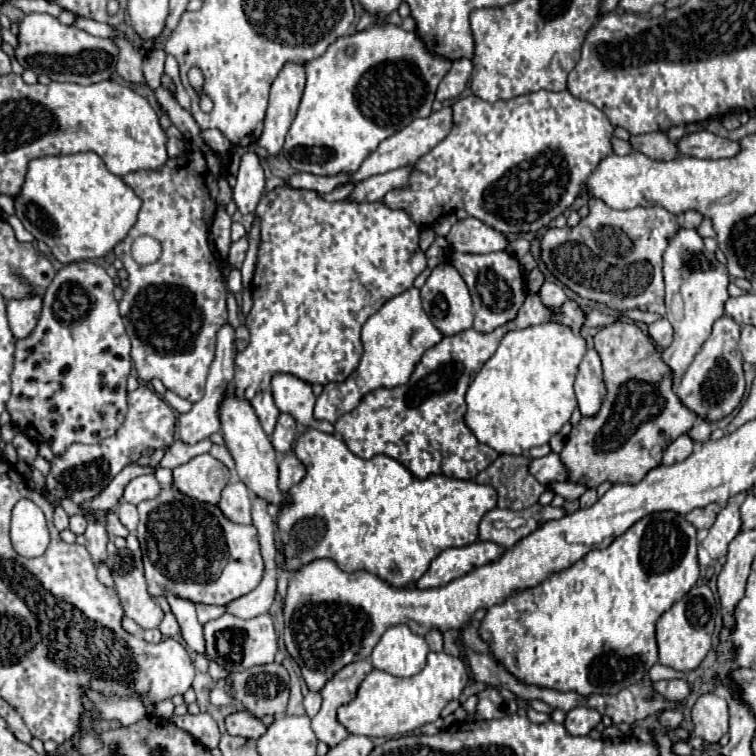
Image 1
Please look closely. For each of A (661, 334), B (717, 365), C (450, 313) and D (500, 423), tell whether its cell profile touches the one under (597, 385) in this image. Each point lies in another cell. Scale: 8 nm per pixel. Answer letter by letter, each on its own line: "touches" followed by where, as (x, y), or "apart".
A: apart
B: apart
C: apart
D: touches (576, 376)

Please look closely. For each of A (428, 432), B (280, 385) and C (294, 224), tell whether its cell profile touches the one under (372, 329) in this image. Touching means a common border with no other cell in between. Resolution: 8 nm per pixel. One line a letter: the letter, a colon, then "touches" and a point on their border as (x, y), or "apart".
A: touches (389, 387)
B: touches (318, 419)
C: touches (360, 337)

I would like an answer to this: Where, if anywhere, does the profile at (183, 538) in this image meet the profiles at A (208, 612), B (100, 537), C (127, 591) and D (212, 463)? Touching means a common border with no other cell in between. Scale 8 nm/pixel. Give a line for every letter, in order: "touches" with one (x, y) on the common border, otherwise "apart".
A: touches (210, 604)
B: apart
C: touches (146, 589)
D: touches (193, 497)

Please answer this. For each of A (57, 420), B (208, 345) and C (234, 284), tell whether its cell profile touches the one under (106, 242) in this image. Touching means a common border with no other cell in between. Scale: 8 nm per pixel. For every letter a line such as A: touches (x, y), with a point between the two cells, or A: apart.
A: touches (79, 260)
B: touches (138, 212)
C: apart

